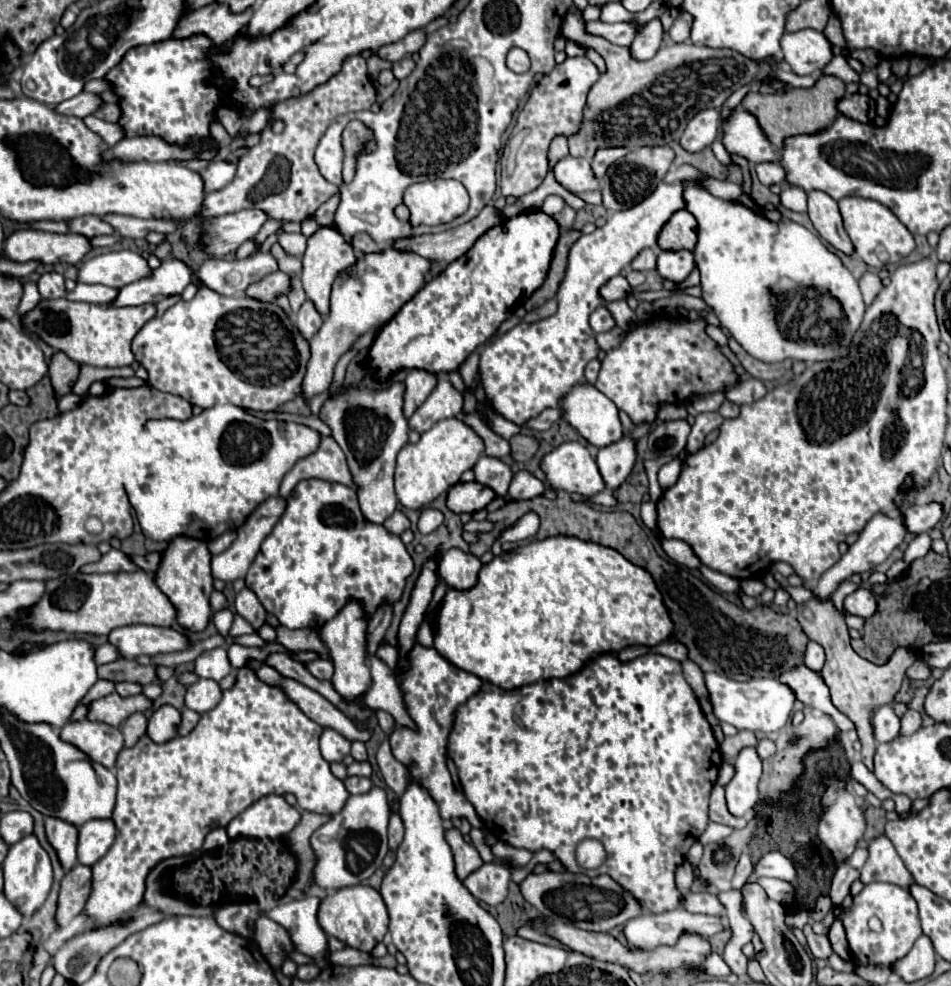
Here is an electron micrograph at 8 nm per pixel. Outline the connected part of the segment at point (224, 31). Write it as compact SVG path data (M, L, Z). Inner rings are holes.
M208 4L204 8L198 8L190 14L186 14L178 28L174 30L174 38L186 38L192 34L206 34L214 46L226 42L228 38L236 36L242 28L248 26L248 20L252 16L252 8L246 8L240 14L234 14L228 4Z

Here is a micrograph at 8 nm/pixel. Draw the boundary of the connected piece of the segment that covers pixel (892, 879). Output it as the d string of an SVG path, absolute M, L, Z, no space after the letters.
M880 836L872 842L864 842L864 846L868 846L870 852L870 858L860 870L860 882L864 886L872 882L888 882L900 888L910 888L914 884L914 876L908 872L886 836Z

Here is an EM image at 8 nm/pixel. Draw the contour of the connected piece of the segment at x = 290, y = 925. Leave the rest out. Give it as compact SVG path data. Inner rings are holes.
M304 896L282 906L276 906L266 916L284 926L290 934L294 950L312 958L318 968L328 966L328 936L318 924L318 896Z

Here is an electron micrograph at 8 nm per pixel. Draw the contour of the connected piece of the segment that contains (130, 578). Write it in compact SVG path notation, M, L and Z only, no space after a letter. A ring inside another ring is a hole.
M144 570L136 572L116 572L116 574L74 574L60 576L46 582L46 594L32 608L26 622L32 624L34 630L64 630L64 632L80 632L80 634L110 634L110 630L130 624L154 624L154 626L172 626L176 622L176 608L168 600L168 596L156 586L154 578Z

